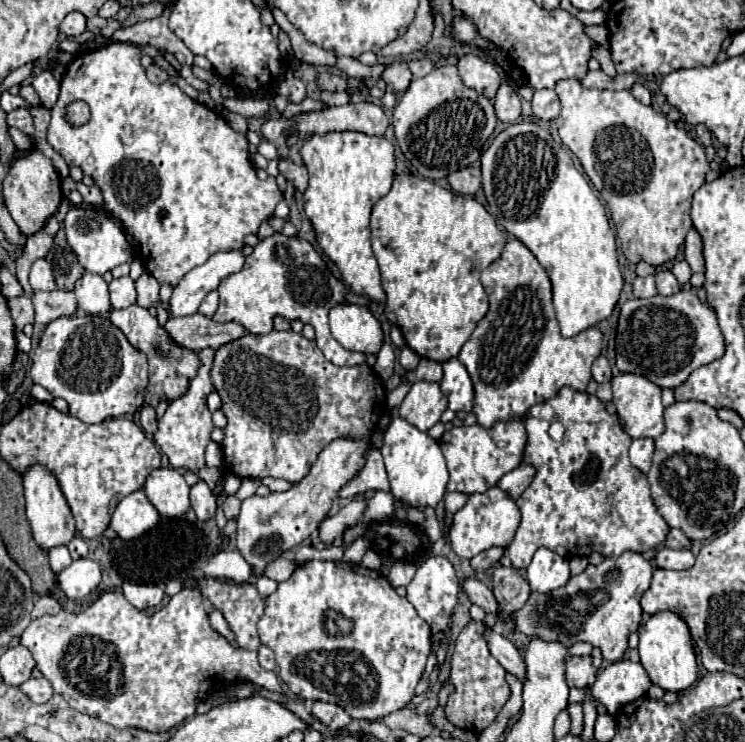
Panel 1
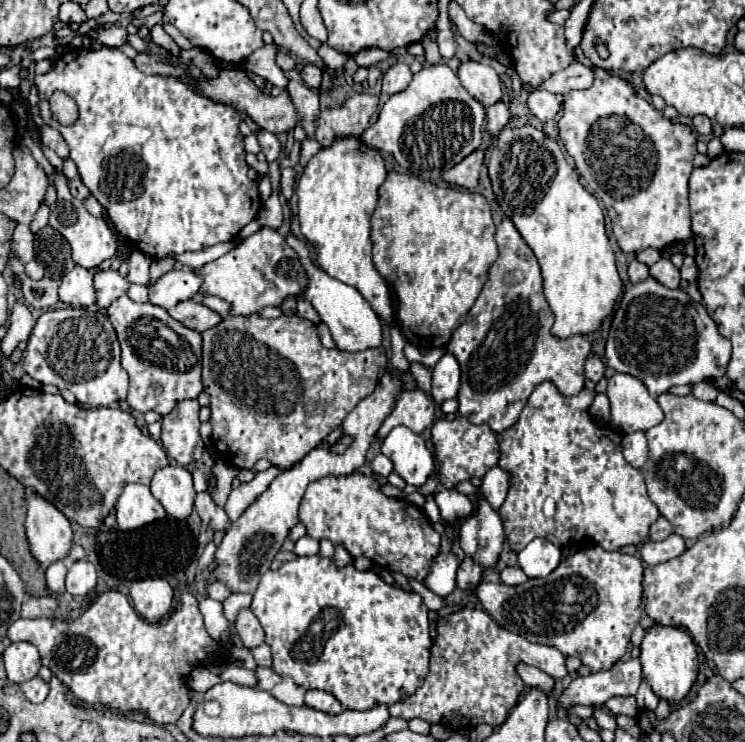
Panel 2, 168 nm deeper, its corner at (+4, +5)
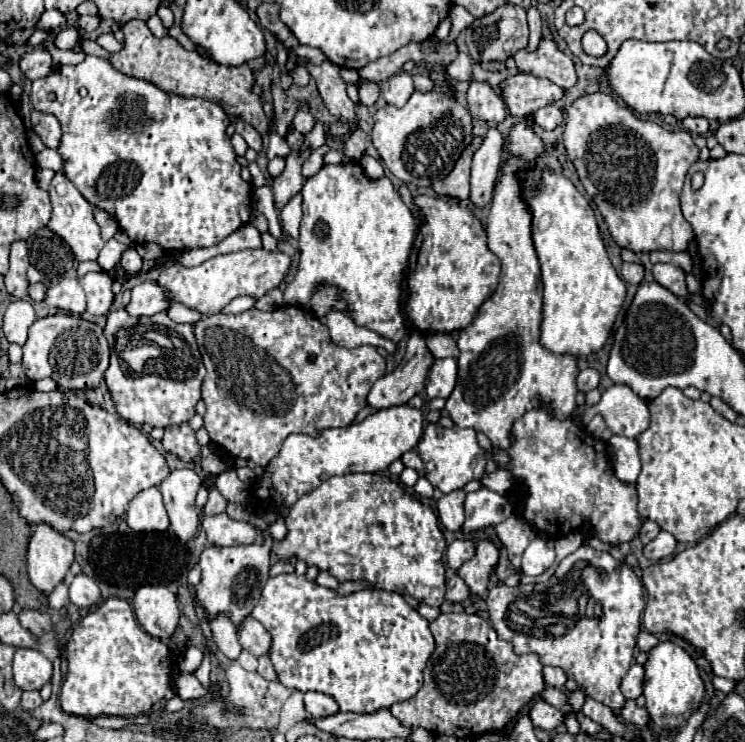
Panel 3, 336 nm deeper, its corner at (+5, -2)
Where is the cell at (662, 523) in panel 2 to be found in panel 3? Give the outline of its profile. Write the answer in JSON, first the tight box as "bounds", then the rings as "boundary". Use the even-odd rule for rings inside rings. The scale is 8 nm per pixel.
{"bounds":[641,520,661,544],"boundary":[[[645,520],[643,522],[643,526],[641,526],[641,542],[643,544],[649,544],[651,540],[655,540],[657,536],[659,536],[659,532],[661,532],[661,528],[655,524],[655,522],[651,522],[651,520]]]}

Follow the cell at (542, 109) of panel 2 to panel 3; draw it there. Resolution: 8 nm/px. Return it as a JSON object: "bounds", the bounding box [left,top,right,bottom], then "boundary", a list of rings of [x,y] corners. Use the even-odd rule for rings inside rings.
{"bounds":[533,104,563,130],"boundary":[[[549,104],[549,106],[543,106],[537,112],[533,112],[533,120],[537,126],[541,126],[545,130],[555,130],[563,122],[563,112],[555,104]]]}

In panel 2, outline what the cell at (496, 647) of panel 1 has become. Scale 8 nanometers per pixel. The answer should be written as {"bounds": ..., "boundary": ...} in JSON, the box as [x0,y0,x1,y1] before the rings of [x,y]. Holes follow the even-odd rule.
{"bounds":[516,663,554,697],"boundary":[[[520,663],[520,665],[516,667],[516,671],[518,671],[518,675],[522,677],[522,681],[524,681],[528,687],[542,687],[542,693],[544,693],[544,695],[548,695],[548,697],[552,695],[554,679],[552,679],[550,675],[542,673],[542,671],[536,669],[536,667],[524,665],[524,663]]]}

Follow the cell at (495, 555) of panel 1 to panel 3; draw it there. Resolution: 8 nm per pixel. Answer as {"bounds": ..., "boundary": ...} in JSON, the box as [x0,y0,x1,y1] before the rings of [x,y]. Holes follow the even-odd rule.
{"bounds":[445,574,471,604],"boundary":[[[453,574],[453,576],[447,580],[445,600],[447,600],[447,602],[453,602],[453,604],[459,604],[459,602],[467,600],[469,596],[471,596],[469,586],[461,580],[461,576],[459,576],[459,574]]]}

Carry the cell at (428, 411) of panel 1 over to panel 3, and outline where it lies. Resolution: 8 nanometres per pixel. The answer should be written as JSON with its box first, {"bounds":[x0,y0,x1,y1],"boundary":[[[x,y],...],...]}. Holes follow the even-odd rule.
{"bounds":[253,404,425,508],"boundary":[[[409,404],[403,406],[393,406],[393,408],[385,408],[379,410],[371,416],[367,416],[363,422],[347,426],[347,428],[329,428],[323,430],[317,438],[309,438],[305,434],[291,434],[285,442],[283,448],[279,452],[279,456],[265,468],[265,478],[261,482],[257,482],[253,486],[253,498],[257,502],[273,498],[275,502],[285,502],[287,508],[291,508],[303,494],[315,490],[321,482],[329,480],[331,476],[339,476],[339,474],[349,474],[349,472],[379,472],[379,470],[387,470],[387,466],[393,460],[399,460],[407,450],[413,450],[423,434],[423,426],[425,426],[425,416],[419,408],[411,408]]]}

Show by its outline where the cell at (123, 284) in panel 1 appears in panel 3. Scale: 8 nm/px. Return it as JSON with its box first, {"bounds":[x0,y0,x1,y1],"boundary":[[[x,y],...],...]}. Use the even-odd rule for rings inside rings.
{"bounds":[81,272,113,316],"boundary":[[[89,272],[81,278],[83,290],[87,294],[87,312],[95,316],[105,316],[109,314],[113,306],[113,280],[107,272]]]}

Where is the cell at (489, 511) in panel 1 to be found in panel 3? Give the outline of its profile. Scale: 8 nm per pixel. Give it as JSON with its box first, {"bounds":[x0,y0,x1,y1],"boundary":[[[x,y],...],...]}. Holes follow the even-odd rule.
{"bounds":[457,538,499,596],"boundary":[[[479,538],[475,542],[475,556],[467,560],[457,574],[467,582],[469,590],[477,596],[483,596],[487,592],[489,574],[499,562],[499,548],[489,538]]]}

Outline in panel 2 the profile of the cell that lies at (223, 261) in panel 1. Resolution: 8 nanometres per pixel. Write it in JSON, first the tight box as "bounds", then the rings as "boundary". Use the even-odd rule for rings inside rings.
{"bounds":[148,269,202,309],"boundary":[[[172,269],[164,273],[158,281],[148,285],[148,303],[160,305],[164,309],[174,307],[180,301],[192,299],[202,285],[202,277],[192,269]]]}

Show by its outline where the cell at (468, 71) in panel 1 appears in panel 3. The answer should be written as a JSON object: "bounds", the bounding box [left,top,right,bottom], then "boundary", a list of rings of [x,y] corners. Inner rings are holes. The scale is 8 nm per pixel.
{"bounds":[467,82,505,124],"boundary":[[[469,82],[467,90],[467,102],[469,102],[469,112],[475,118],[481,118],[485,122],[499,124],[505,120],[505,102],[503,98],[491,88],[487,82]]]}

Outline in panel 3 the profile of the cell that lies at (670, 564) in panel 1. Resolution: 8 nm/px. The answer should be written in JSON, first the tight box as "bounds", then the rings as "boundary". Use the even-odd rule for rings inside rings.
{"bounds":[643,532,675,562],"boundary":[[[661,532],[653,542],[649,542],[643,548],[645,558],[649,558],[651,562],[659,562],[663,558],[669,558],[675,554],[675,538],[669,532]]]}

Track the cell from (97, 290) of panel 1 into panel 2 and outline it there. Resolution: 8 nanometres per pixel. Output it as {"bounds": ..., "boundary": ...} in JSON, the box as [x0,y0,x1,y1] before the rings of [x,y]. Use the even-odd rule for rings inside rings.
{"bounds":[58,265,94,307],"boundary":[[[76,265],[70,273],[62,277],[62,283],[58,287],[58,297],[70,307],[90,307],[94,305],[94,285],[92,275],[88,269]]]}

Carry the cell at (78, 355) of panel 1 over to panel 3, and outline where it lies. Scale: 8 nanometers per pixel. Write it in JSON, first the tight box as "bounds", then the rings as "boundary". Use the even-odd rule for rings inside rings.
{"bounds":[23,314,109,392],"boundary":[[[55,314],[35,320],[29,328],[29,340],[23,346],[23,372],[29,380],[53,378],[63,392],[97,390],[103,384],[107,368],[109,346],[103,328],[97,324],[71,314]]]}

